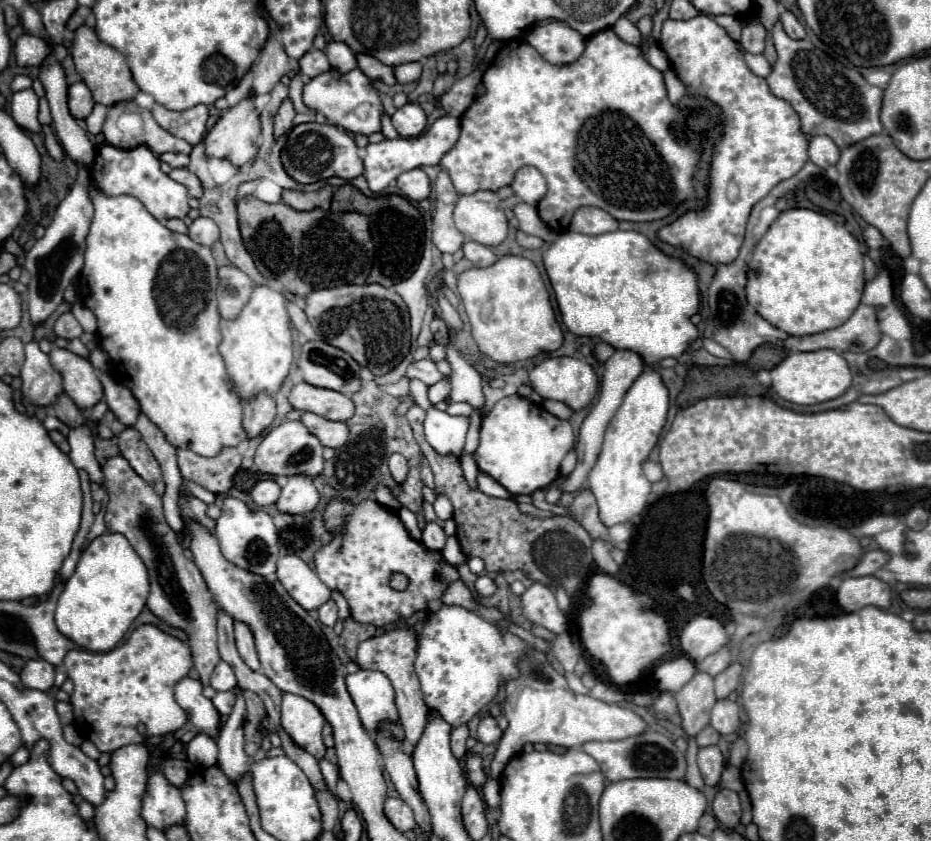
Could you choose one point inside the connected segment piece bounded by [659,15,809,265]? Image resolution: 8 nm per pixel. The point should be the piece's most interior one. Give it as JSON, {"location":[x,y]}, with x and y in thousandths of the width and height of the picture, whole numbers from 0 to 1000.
{"location":[820,171]}

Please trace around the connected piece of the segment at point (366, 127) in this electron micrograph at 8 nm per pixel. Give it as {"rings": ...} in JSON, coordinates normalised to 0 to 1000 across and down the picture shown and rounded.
{"rings":[[[379,82],[371,89],[362,84],[351,84],[336,92],[325,106],[325,120],[332,130],[347,134],[358,149],[364,149],[377,158],[398,161],[409,156],[409,137],[414,134],[414,130],[409,125],[407,111],[398,101],[398,94],[386,82]]]}

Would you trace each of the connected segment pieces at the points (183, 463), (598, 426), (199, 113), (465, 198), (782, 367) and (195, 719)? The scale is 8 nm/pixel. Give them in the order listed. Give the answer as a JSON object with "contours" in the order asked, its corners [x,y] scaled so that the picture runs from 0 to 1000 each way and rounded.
{"contours":[[[[240,532],[231,543],[216,543],[201,534],[190,534],[192,560],[231,589],[242,589],[250,577],[250,565],[259,555],[259,539],[255,532]]],[[[661,417],[652,429],[650,429],[650,441],[648,441],[648,448],[646,448],[646,467],[643,467],[643,474],[641,479],[635,484],[633,493],[628,496],[624,510],[622,510],[622,522],[620,522],[620,529],[618,529],[618,539],[620,539],[620,553],[618,558],[607,565],[607,567],[600,567],[596,574],[592,574],[588,581],[592,579],[598,579],[603,581],[605,586],[618,586],[622,581],[628,579],[628,572],[631,572],[631,565],[635,560],[635,555],[641,551],[641,543],[643,543],[643,536],[646,536],[646,529],[648,529],[648,515],[652,510],[652,503],[658,498],[661,489],[665,486],[673,463],[680,458],[680,453],[689,446],[691,441],[691,427],[680,420],[680,417]]],[[[166,122],[162,134],[177,156],[182,156],[192,165],[199,165],[207,175],[220,163],[220,149],[224,141],[222,125],[209,125],[201,132],[184,132]]],[[[510,227],[493,234],[487,263],[499,284],[525,294],[540,289],[545,282],[545,258],[536,241],[538,237],[532,227]]],[[[895,415],[850,420],[828,441],[828,460],[841,476],[856,482],[875,482],[903,472],[914,460],[914,441],[905,422]]],[[[203,805],[194,807],[188,815],[188,831],[194,838],[194,843],[199,843],[199,848],[203,850],[203,857],[214,869],[218,869],[229,879],[235,876],[235,864],[237,864],[235,848],[231,845],[227,831],[218,826],[218,815],[214,810]]]]}

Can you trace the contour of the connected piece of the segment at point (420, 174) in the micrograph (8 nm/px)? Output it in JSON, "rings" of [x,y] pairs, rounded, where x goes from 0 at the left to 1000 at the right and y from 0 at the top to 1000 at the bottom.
{"rings":[[[441,201],[426,210],[431,229],[441,239],[452,239],[463,232],[463,215],[454,201]]]}

